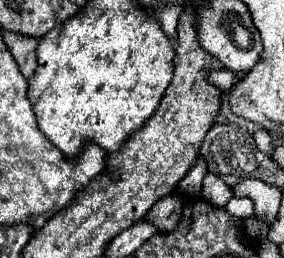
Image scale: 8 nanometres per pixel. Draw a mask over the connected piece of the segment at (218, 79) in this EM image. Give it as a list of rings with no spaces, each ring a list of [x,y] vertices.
[[[221,68],[221,70],[209,72],[209,82],[211,82],[215,88],[223,90],[223,92],[231,90],[231,88],[233,88],[235,84],[239,84],[241,80],[243,80],[243,74],[237,76],[237,72],[229,72],[229,68]]]

